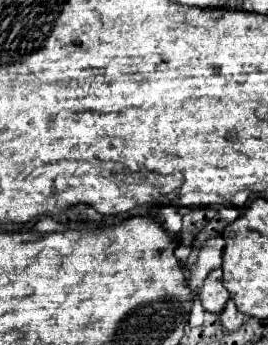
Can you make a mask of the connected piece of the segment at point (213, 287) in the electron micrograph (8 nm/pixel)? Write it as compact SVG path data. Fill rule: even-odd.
M213 269L205 277L199 299L201 299L203 307L213 313L219 313L225 307L225 303L229 301L229 291L221 283L221 269Z

